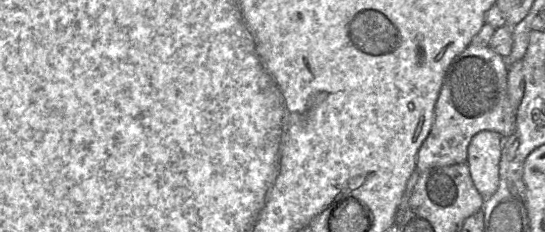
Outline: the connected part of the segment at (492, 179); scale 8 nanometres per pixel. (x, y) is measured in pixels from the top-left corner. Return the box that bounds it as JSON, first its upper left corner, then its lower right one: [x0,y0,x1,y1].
[466,130,503,197]

